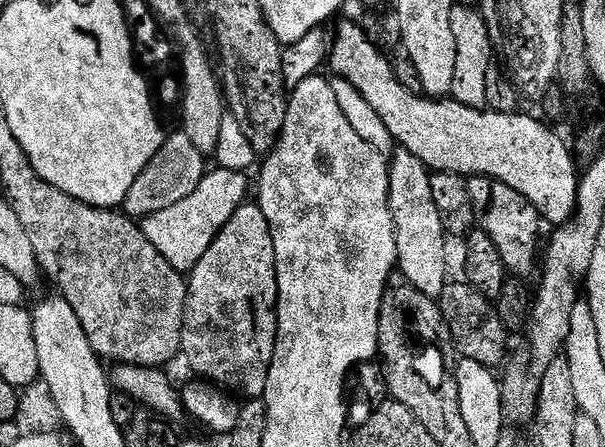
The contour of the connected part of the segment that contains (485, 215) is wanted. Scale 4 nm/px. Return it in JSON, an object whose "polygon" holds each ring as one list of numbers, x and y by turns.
{"polygon":[[489,176,471,177,468,180,468,189,479,227,490,238,490,242,498,246,498,254,502,254,502,262,508,267,509,273,516,278,528,278,532,267,535,264,537,267,538,249,542,244,542,221,538,210,534,210,534,206,530,206,530,202,526,202,526,198,518,194,518,190,510,190,510,186]]}

